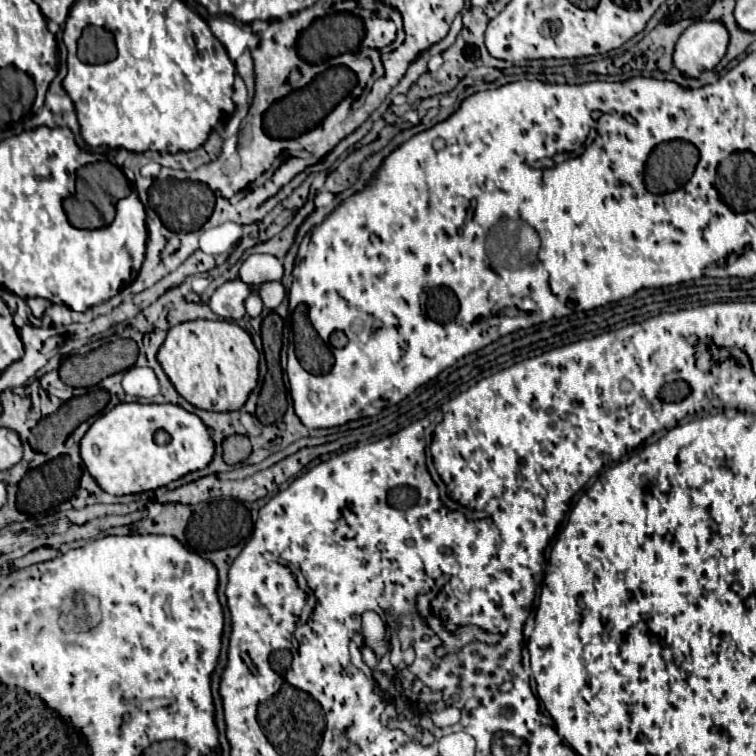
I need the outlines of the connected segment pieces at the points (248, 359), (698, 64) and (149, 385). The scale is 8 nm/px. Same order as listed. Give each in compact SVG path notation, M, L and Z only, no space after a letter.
M194 320L174 326L158 352L158 362L180 396L210 412L240 410L258 384L260 354L250 334L226 320Z
M694 22L674 46L672 66L686 78L712 70L726 54L728 32L720 22Z
M132 366L124 372L122 388L126 394L138 396L138 398L152 398L160 392L160 382L158 382L152 368Z

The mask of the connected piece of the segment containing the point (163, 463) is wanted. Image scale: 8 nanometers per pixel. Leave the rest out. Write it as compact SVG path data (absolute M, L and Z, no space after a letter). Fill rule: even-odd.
M124 402L96 418L80 440L80 456L90 476L104 492L124 496L156 490L188 472L208 466L214 456L214 442L202 420L176 404ZM160 428L172 438L164 446L156 446L154 442L154 432Z

